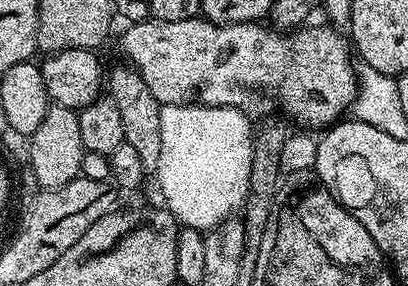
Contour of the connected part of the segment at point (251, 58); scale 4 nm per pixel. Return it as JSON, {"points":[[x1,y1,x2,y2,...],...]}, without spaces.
{"points":[[202,16,186,18,185,20,173,20,172,22,157,22,148,20,145,22,132,22,126,27,127,31,123,34,123,50,127,53,126,61,138,72,141,80,145,80,145,84,149,84,149,92,153,92,153,96,162,106,231,106,233,109,242,111,244,109,243,98,251,106,260,106,261,109,267,110,271,106,271,98,275,98,275,102,279,105,279,110,292,123,300,122,303,126,321,126,327,128,337,123,344,117,343,109,350,107,355,101,355,91,357,89,357,66,351,63,353,59,353,50,349,45,348,39,338,34,336,27,331,24,327,26,311,26,306,28,292,29,290,33,280,32,267,24,259,22,234,22,233,24,225,24,218,26,215,22,209,22]]}

